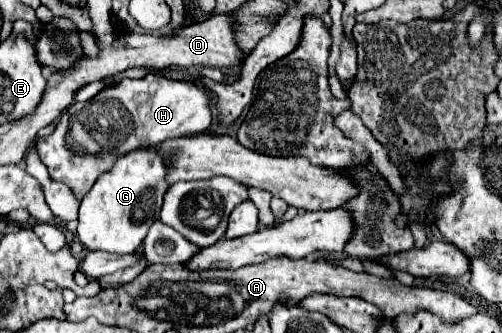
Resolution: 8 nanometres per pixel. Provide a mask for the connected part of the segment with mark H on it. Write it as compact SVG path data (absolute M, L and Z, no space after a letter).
M147 73L143 79L123 79L121 83L105 87L89 103L73 103L67 107L55 131L37 141L37 153L51 177L67 183L71 191L75 191L75 197L83 199L95 179L103 171L109 171L119 157L137 149L157 147L163 139L203 133L209 125L211 109L203 89L187 81Z

